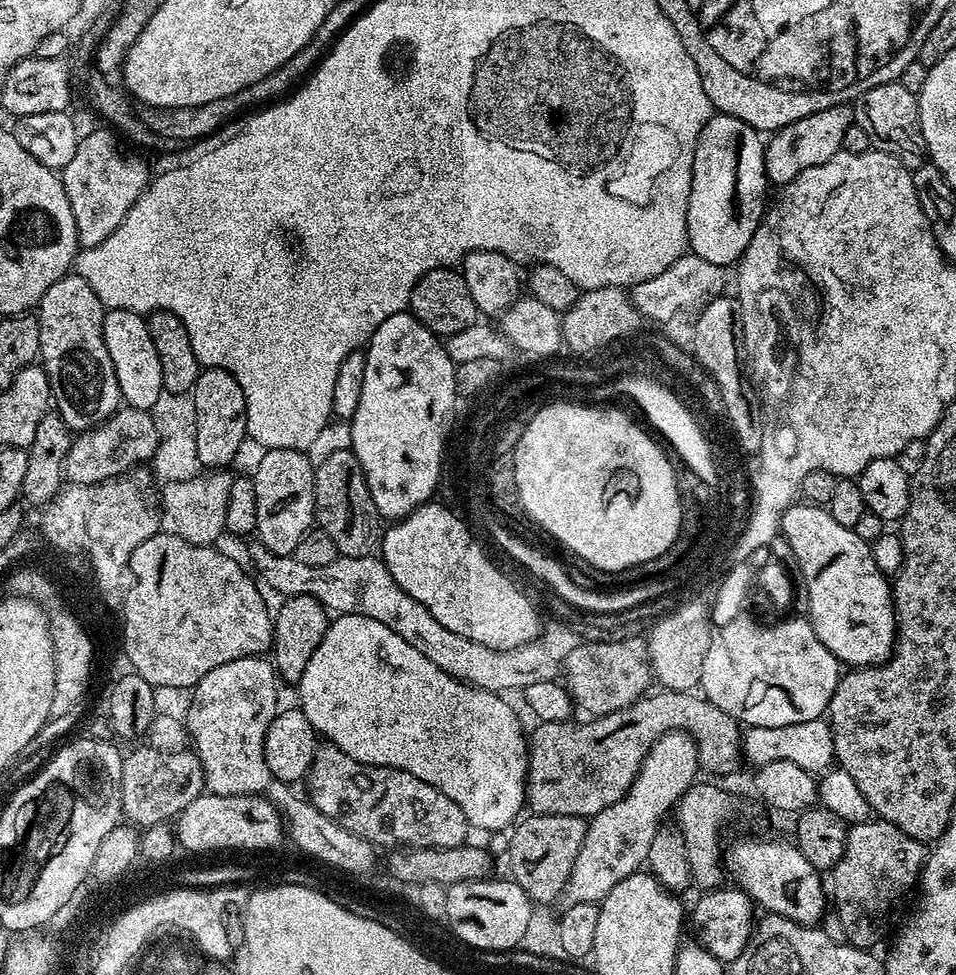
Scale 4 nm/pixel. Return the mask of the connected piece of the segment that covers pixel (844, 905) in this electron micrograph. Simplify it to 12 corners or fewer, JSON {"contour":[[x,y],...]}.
{"contour":[[869,818],[848,829],[830,900],[872,950],[917,887],[925,841]]}

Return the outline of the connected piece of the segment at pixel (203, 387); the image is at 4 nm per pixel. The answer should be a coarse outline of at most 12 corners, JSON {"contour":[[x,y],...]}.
{"contour":[[204,368],[190,393],[201,469],[224,470],[248,436],[242,386]]}

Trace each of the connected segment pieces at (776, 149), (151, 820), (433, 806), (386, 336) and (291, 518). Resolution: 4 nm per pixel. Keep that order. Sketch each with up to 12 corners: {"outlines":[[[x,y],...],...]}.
{"outlines":[[[839,104],[771,133],[764,173],[777,186],[834,158],[853,122]],[[195,751],[124,756],[120,811],[143,830],[204,791]],[[327,742],[307,799],[373,846],[453,848],[466,814],[406,770]],[[408,310],[369,338],[351,449],[385,521],[437,495],[457,364]],[[269,448],[251,473],[255,535],[290,556],[314,527],[307,451]]]}

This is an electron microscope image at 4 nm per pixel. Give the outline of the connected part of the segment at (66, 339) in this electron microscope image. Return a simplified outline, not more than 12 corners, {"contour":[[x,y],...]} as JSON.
{"contour":[[86,278],[38,305],[38,360],[76,434],[122,404]]}

